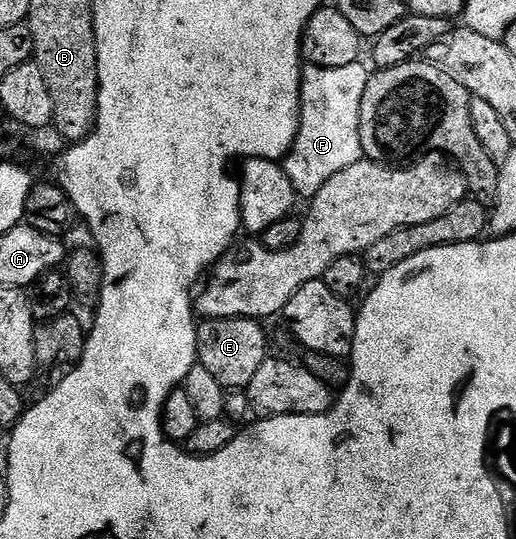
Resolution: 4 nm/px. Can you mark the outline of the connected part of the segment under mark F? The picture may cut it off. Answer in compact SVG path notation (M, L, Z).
M362 61L345 64L345 68L303 66L303 83L299 101L299 131L295 144L281 165L289 176L296 195L310 200L337 172L349 164L364 161L361 148L361 96L365 96L369 70Z

